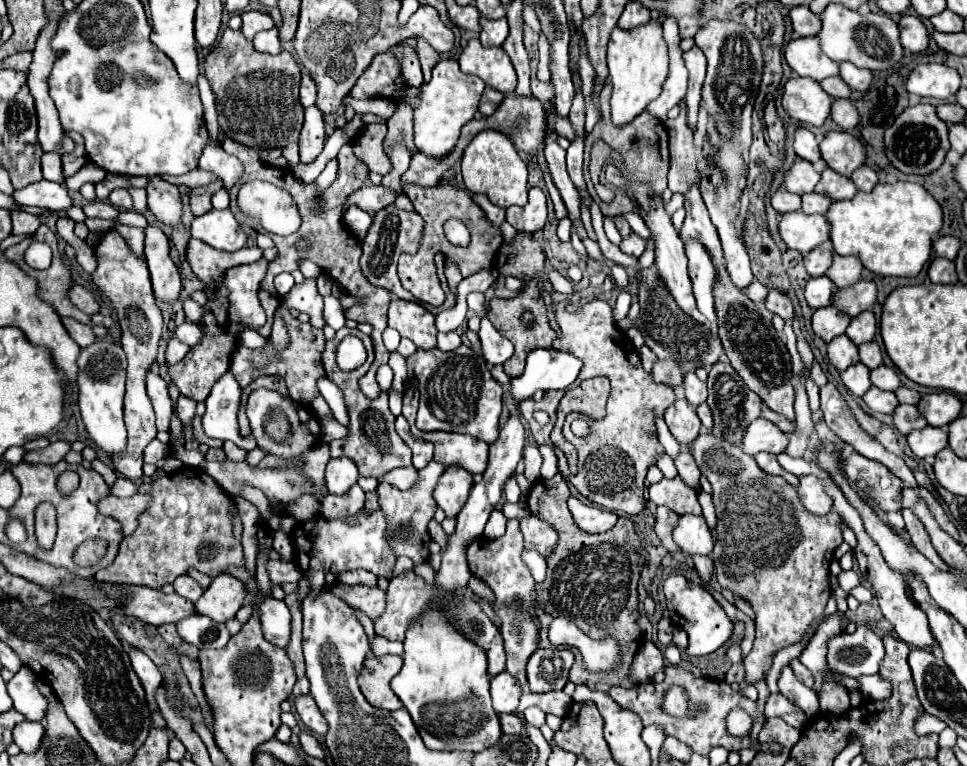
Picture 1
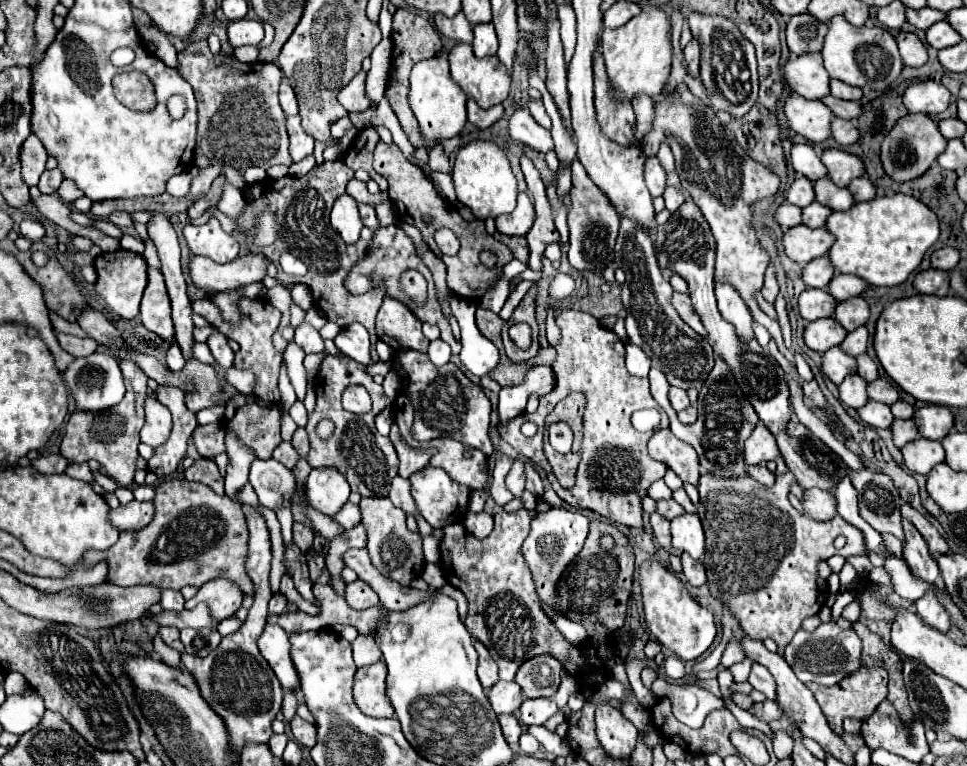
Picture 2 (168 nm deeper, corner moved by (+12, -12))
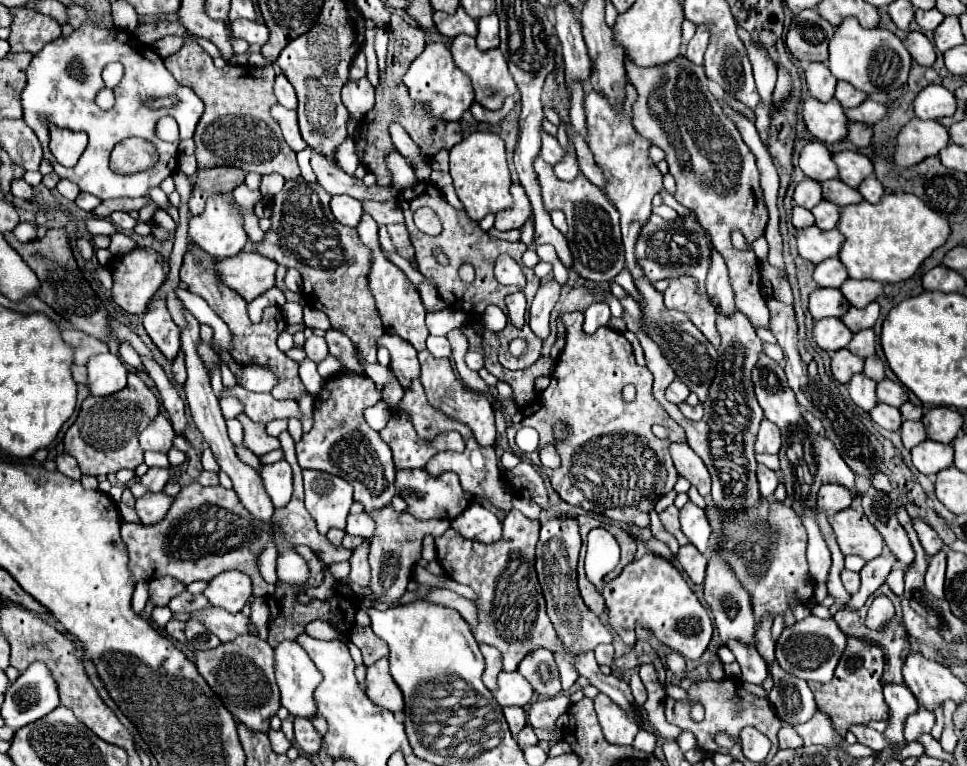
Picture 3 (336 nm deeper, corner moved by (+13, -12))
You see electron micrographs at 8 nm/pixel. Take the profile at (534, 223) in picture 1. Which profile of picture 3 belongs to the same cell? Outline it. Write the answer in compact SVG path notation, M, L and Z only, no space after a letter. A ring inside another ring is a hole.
M512 184L510 188L514 204L502 212L496 214L496 228L498 230L512 230L512 228L522 228L522 224L530 218L532 208L530 208L530 200L524 192L524 188L520 184Z

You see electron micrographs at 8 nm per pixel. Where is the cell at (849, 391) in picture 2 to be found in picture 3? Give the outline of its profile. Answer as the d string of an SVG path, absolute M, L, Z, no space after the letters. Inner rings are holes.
M854 374L852 376L852 380L848 384L848 392L850 392L850 398L854 400L854 404L860 406L866 412L870 412L878 404L878 398L876 398L876 382L870 380L864 374Z

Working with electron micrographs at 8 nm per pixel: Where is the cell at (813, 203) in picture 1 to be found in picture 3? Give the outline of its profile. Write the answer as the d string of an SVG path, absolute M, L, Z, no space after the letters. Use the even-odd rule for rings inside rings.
M822 200L814 210L814 218L816 218L816 226L822 228L822 230L832 230L836 228L838 220L840 220L840 208L834 204L834 202L828 202L828 200Z

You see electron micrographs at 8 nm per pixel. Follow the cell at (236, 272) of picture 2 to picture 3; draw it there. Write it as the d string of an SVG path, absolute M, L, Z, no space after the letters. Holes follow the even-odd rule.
M240 252L238 256L220 260L216 268L222 282L248 302L274 286L276 262L258 252Z

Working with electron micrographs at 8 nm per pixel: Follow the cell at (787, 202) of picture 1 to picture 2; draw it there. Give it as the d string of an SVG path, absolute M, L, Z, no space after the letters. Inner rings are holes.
M783 202L783 204L775 210L775 220L779 222L781 230L787 230L787 228L791 228L791 226L797 226L797 224L801 224L801 208Z

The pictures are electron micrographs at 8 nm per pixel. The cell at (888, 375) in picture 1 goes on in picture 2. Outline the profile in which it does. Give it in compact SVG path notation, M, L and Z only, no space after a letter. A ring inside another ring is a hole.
M877 378L877 380L869 382L869 384L867 384L867 394L869 394L871 400L883 402L883 404L893 404L893 402L899 400L897 388L895 388L891 382L883 380L883 378Z

